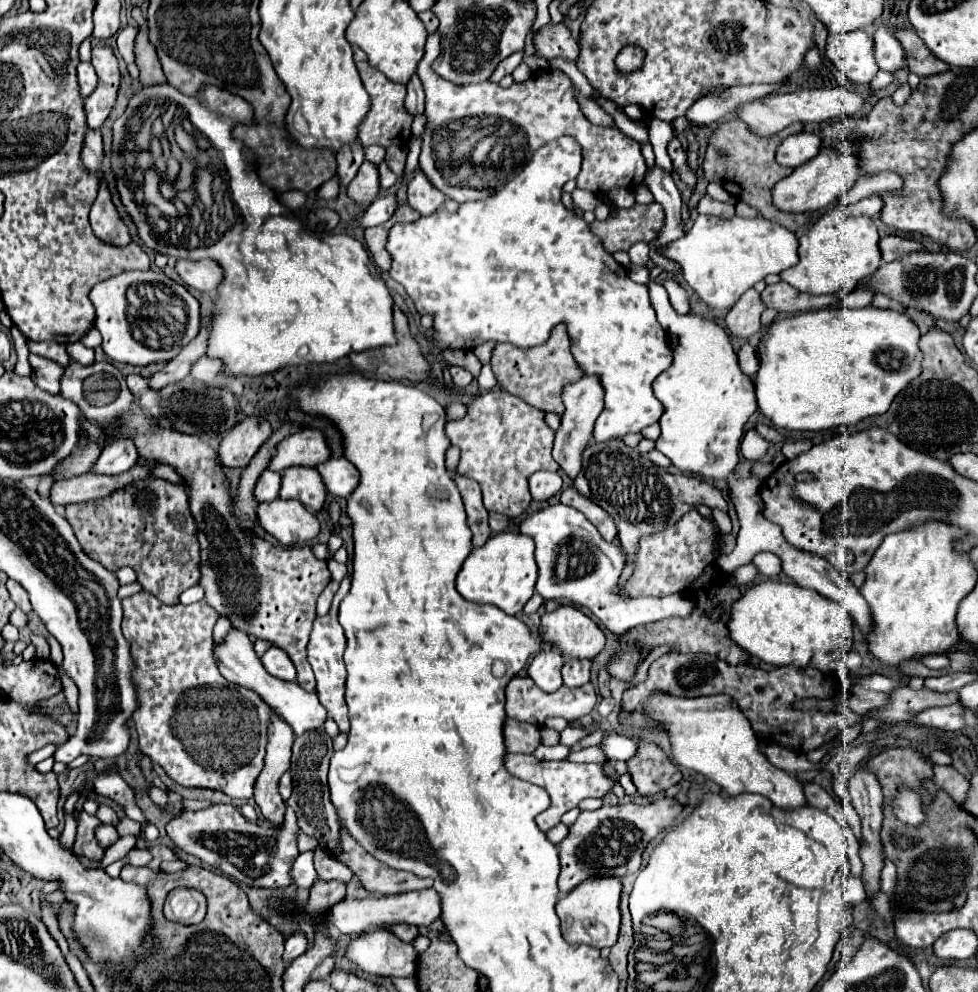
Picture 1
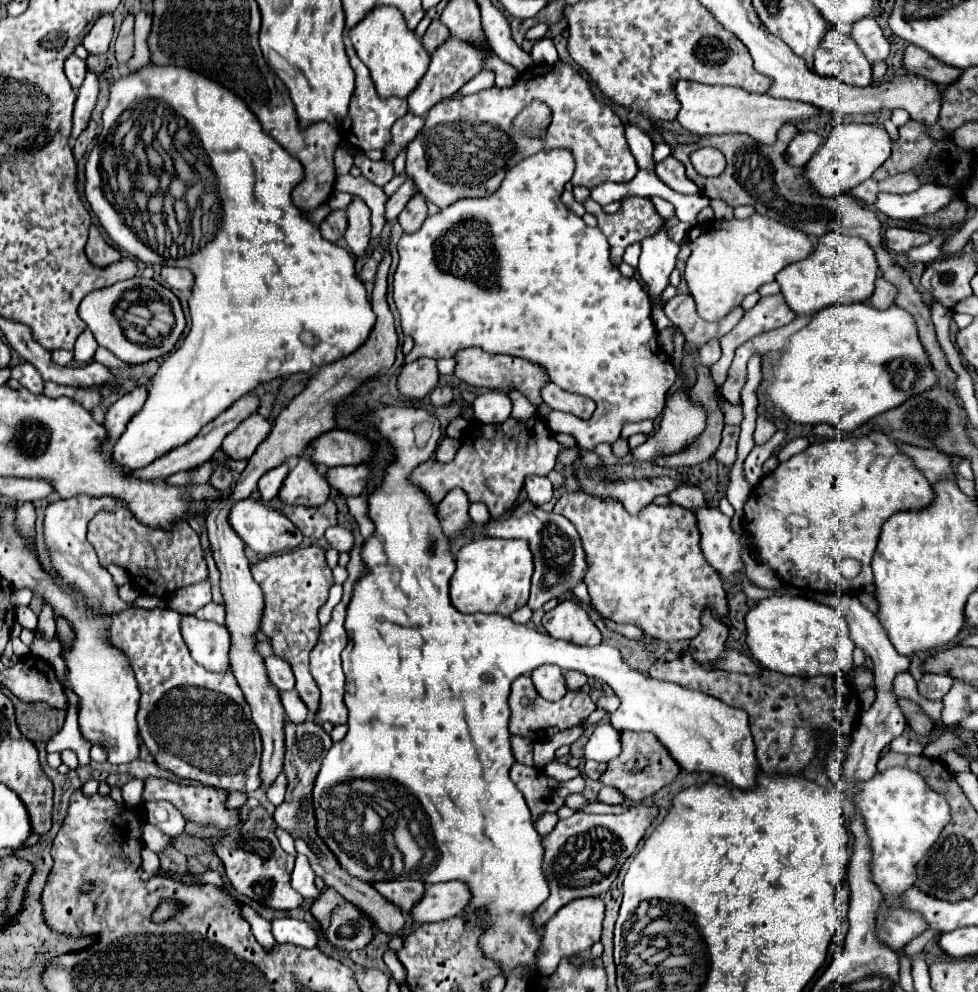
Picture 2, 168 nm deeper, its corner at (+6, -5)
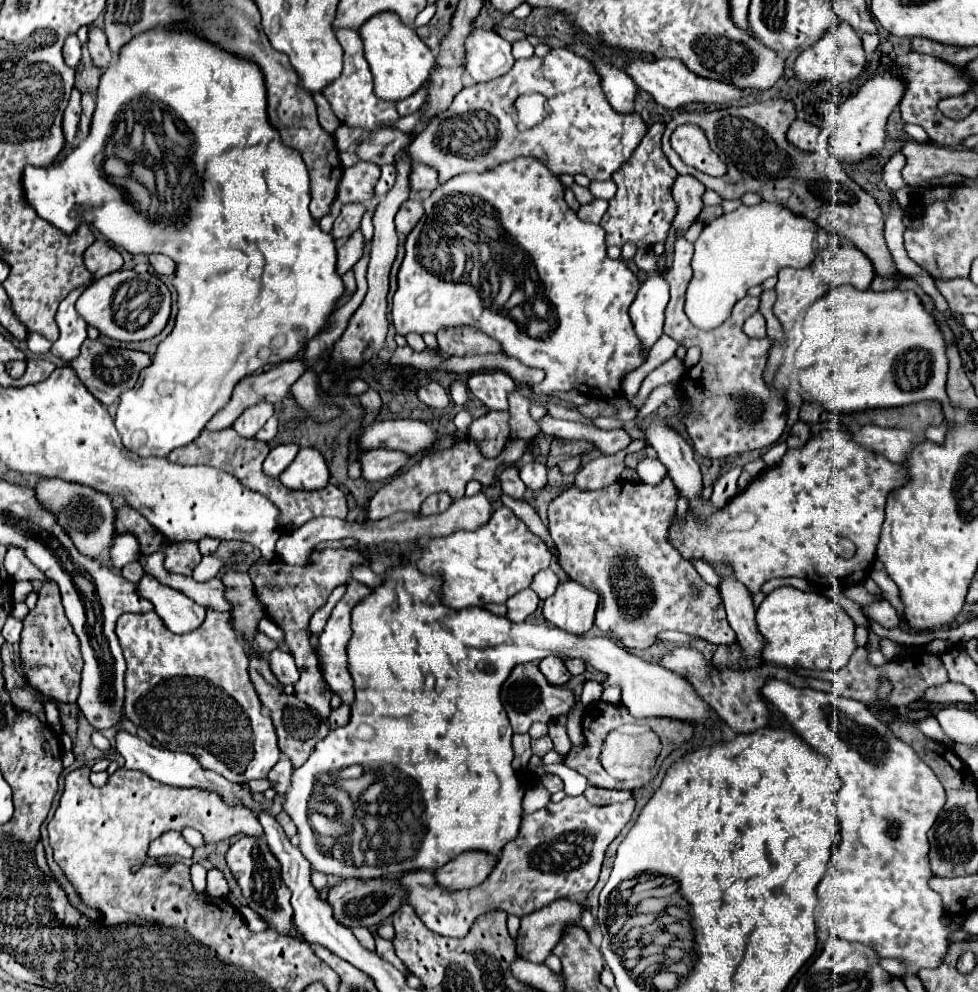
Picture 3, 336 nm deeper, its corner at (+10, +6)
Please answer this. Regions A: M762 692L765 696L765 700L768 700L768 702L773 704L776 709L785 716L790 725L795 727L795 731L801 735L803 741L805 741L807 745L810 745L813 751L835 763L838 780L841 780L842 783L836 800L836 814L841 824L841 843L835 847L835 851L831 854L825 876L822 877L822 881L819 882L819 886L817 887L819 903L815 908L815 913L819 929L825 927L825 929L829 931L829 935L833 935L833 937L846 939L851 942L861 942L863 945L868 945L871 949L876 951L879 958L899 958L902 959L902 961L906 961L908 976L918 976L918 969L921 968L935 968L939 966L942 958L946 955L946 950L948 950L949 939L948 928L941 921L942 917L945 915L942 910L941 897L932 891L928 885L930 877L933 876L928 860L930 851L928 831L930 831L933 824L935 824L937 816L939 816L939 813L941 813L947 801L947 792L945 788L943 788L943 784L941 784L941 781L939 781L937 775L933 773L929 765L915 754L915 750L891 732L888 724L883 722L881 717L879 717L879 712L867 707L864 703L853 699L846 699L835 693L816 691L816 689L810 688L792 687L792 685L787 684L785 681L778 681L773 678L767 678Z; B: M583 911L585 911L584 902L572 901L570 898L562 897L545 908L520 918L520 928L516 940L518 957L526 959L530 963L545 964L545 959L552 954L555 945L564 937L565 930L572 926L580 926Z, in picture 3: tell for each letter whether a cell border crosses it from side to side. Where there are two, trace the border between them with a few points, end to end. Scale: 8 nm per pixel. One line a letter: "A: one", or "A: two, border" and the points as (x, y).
A: one
B: one

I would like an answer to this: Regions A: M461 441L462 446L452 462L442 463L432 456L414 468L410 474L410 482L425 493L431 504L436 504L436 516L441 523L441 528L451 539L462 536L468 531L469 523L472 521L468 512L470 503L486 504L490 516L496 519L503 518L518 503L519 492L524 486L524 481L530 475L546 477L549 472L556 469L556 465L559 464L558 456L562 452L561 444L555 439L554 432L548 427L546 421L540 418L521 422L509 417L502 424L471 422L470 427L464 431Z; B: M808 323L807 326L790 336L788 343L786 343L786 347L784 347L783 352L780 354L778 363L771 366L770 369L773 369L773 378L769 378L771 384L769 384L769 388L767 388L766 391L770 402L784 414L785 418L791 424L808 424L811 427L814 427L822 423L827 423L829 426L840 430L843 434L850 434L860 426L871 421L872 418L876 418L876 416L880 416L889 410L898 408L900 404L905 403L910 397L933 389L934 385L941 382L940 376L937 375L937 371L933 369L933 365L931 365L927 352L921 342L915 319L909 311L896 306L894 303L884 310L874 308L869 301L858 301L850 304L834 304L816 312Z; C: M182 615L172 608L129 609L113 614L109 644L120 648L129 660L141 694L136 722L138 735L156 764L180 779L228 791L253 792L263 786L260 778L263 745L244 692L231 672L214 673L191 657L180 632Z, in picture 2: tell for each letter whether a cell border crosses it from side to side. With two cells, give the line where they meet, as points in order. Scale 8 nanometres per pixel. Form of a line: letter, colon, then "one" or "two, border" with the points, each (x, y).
A: two, border (470, 502), (459, 488), (454, 488), (436, 504)
B: one
C: one

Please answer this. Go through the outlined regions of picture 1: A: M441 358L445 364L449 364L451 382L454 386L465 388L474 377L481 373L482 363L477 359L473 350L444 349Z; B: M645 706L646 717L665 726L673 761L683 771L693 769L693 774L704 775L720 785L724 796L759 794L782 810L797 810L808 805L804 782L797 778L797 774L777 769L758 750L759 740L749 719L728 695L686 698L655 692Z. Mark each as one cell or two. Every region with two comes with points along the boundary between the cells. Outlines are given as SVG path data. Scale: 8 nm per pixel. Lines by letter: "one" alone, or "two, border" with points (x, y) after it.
A: two, border (451, 366), (462, 366), (474, 376)
B: one

